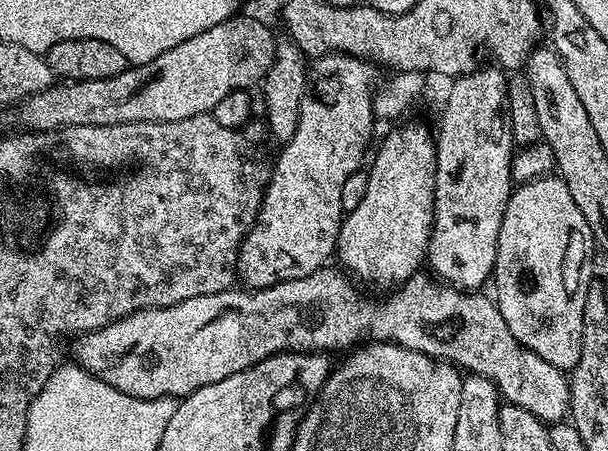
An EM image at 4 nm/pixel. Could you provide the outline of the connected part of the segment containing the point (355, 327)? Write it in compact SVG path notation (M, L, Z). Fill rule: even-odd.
M323 267L307 277L276 283L267 289L247 291L235 287L212 295L196 295L196 299L184 299L184 303L176 303L172 307L141 309L111 321L102 329L81 334L75 340L78 342L74 345L73 360L84 371L116 387L116 391L132 395L135 399L151 401L161 397L187 397L192 395L192 391L200 391L200 387L208 387L208 383L220 383L220 379L228 379L228 375L236 375L277 353L326 353L330 349L349 350L369 341L393 343L403 349L448 361L475 377L488 378L497 385L503 402L532 411L536 419L558 423L569 414L570 383L567 374L540 359L536 351L528 351L528 347L519 343L516 335L508 331L504 315L500 315L497 304L489 296L481 297L483 294L478 291L455 289L453 285L439 283L429 272L419 271L413 273L401 287L387 292L390 294L383 301L373 301L357 289L359 286L341 268L330 268Z

